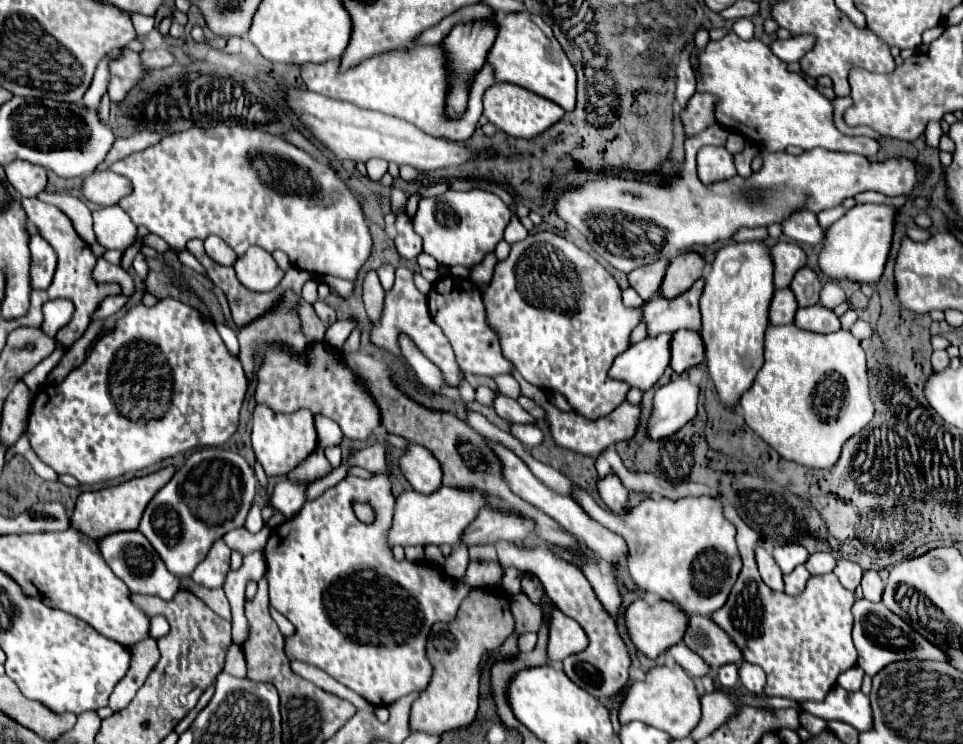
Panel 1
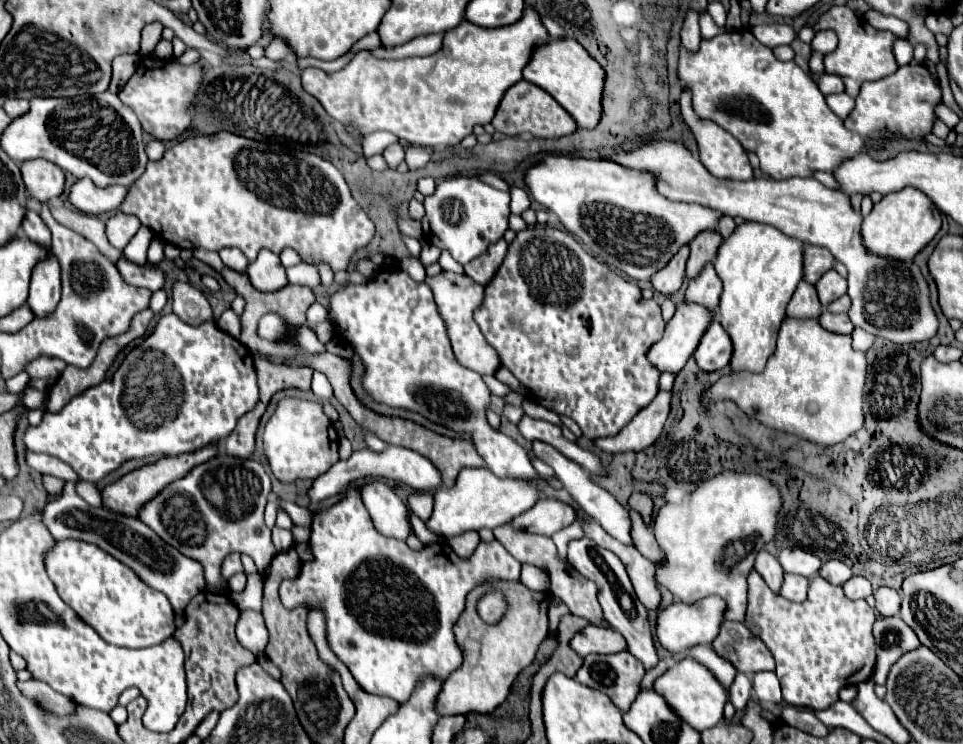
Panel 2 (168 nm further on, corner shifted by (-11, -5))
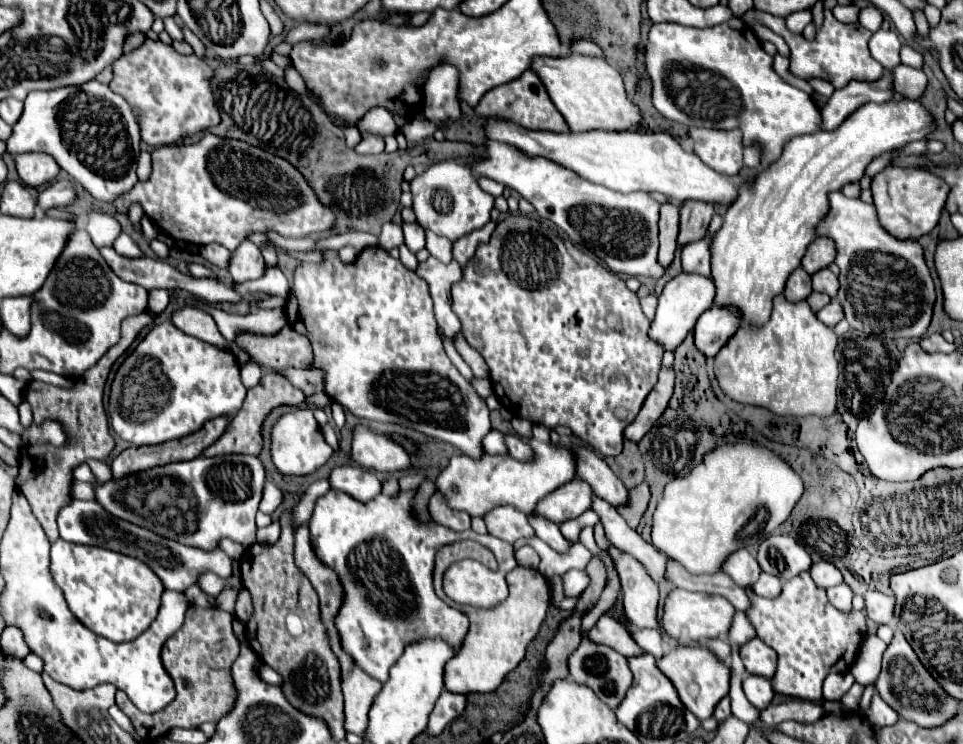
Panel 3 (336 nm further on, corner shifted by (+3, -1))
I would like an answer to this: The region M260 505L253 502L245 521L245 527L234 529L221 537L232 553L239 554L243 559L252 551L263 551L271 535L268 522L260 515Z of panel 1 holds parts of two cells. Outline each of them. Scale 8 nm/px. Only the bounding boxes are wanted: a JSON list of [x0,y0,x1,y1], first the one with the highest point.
[[245,502,266,534],[221,522,271,559]]

